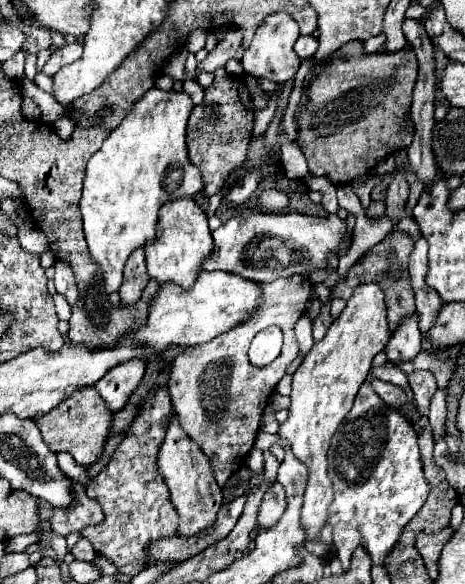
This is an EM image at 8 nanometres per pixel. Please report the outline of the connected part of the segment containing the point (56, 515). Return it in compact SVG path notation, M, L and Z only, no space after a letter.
M68 478L74 506L70 508L52 508L50 516L50 526L54 532L66 536L70 532L80 532L84 526L96 524L102 520L102 508L98 506L96 500L86 496L86 490L78 480Z

